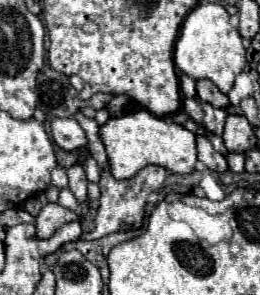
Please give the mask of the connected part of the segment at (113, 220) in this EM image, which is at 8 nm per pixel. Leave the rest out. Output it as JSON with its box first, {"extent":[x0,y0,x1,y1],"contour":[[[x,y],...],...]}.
{"extent":[74,111,166,239],"contour":[[[82,111],[74,113],[74,119],[80,123],[80,127],[84,129],[86,133],[86,139],[88,139],[88,151],[92,157],[96,157],[96,163],[100,167],[100,203],[98,203],[98,213],[96,213],[96,229],[92,233],[86,235],[86,239],[102,239],[106,235],[112,235],[116,231],[122,229],[122,225],[126,227],[132,227],[132,229],[138,229],[142,227],[142,221],[144,221],[144,209],[146,209],[146,197],[160,189],[164,179],[166,179],[166,169],[162,167],[144,167],[142,171],[138,171],[134,177],[130,179],[124,179],[124,181],[118,181],[112,177],[112,173],[108,171],[108,159],[106,159],[106,149],[102,145],[102,137],[98,137],[98,129],[100,125],[94,121],[94,119],[88,119],[82,115]]]}

